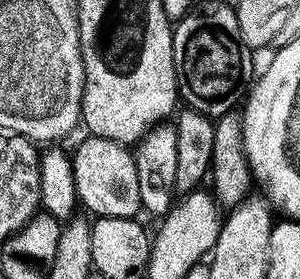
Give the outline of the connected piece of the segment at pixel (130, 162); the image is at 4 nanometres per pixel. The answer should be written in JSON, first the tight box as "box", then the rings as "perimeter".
{"box":[71,135,142,218],"perimeter":[[[86,135],[84,139],[85,141],[71,152],[78,201],[87,211],[94,212],[92,215],[97,218],[136,217],[142,211],[136,155],[126,145],[111,138]]]}

